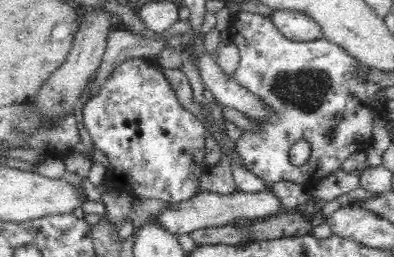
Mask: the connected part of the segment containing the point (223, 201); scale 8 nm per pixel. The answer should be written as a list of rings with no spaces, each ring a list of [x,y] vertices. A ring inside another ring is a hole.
[[[238,190],[231,195],[204,192],[196,198],[163,207],[150,222],[157,224],[167,234],[178,238],[179,235],[190,235],[204,228],[231,224],[236,218],[246,218],[251,221],[267,219],[281,208],[279,199],[270,190],[259,191],[259,193],[243,193]]]

